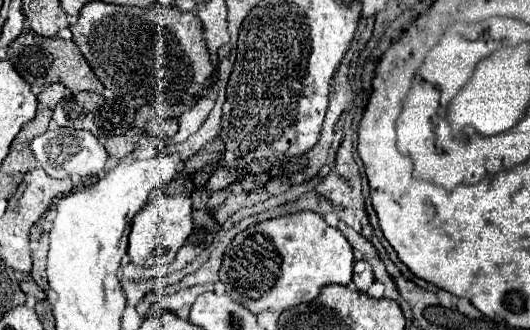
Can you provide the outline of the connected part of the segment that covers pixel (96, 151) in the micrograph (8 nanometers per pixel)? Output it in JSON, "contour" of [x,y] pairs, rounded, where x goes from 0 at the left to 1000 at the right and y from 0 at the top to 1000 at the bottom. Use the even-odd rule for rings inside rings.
{"contour":[[[100,382],[89,400],[74,406],[58,430],[58,455],[66,461],[74,503],[89,527],[96,527],[96,539],[126,539],[138,527],[149,527],[149,533],[194,527],[198,491],[206,473],[202,455],[191,442],[187,418],[168,394],[142,394],[142,388],[119,388],[119,382]]]}

